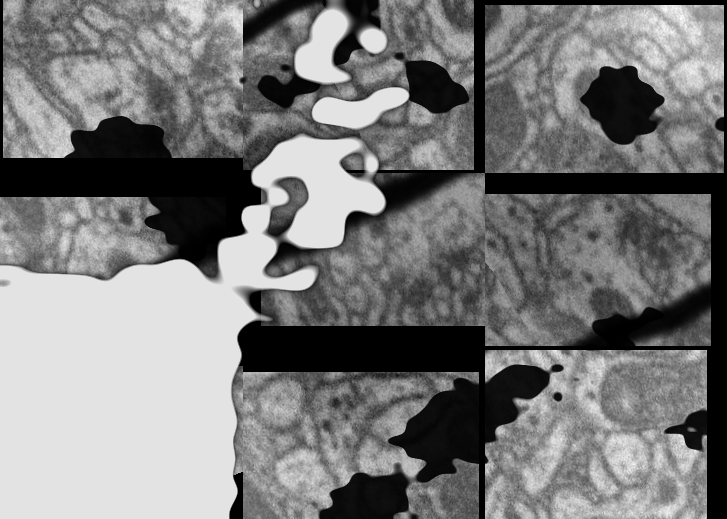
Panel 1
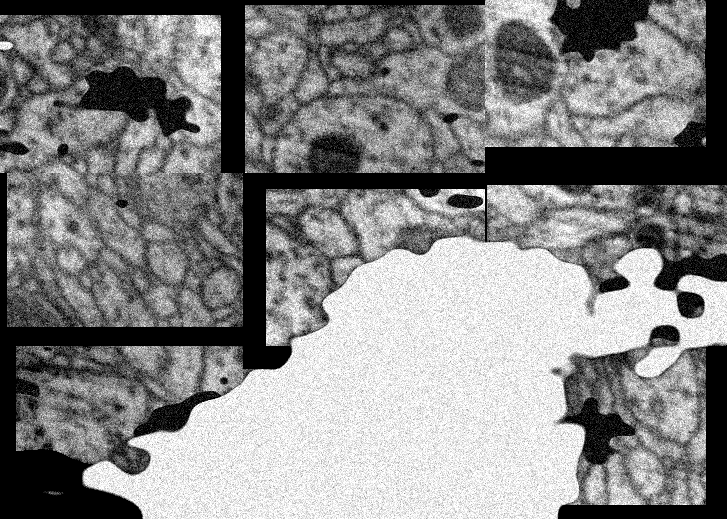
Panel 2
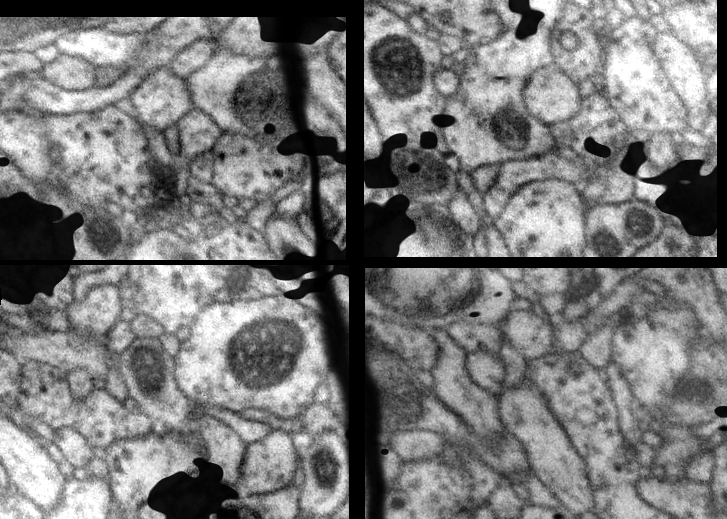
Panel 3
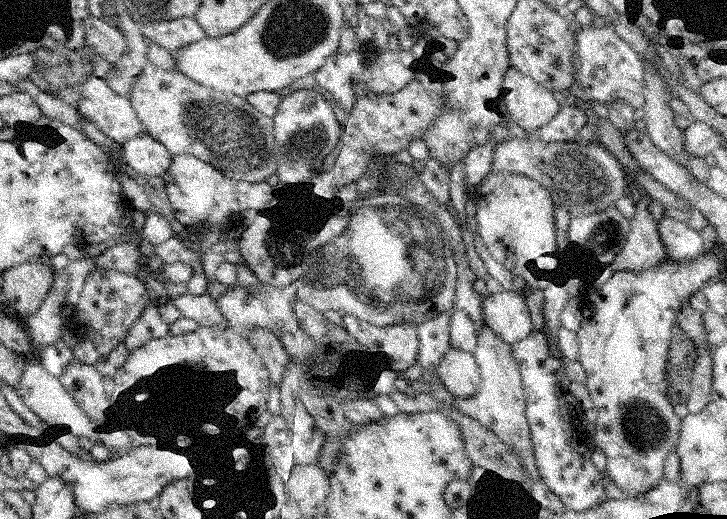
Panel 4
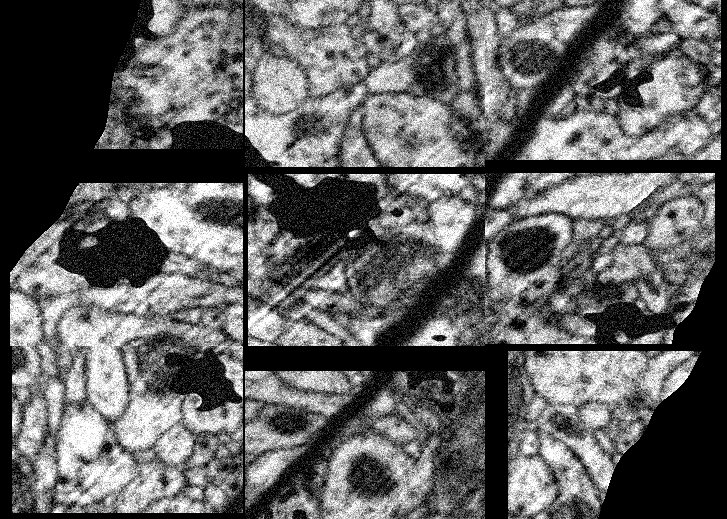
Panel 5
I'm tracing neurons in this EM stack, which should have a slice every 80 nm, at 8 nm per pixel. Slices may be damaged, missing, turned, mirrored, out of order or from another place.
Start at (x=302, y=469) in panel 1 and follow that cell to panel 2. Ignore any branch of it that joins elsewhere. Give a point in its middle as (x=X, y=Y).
(x=326, y=229)

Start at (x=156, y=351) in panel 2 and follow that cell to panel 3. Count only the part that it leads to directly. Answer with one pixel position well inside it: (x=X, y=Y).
(x=486, y=369)

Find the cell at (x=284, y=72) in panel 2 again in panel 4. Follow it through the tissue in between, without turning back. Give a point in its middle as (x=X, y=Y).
(x=111, y=301)

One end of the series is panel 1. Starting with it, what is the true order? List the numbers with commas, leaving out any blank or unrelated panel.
1, 5, 3, 4, 2

